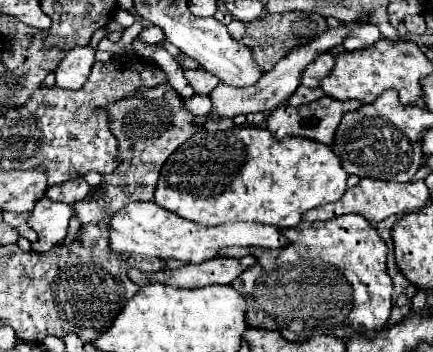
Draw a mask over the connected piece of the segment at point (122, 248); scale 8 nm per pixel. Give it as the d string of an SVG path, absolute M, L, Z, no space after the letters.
M153 201L149 203L129 203L111 219L111 237L109 245L117 253L137 253L161 259L179 259L183 263L203 263L213 257L219 257L221 249L231 245L243 247L265 247L281 249L289 245L289 239L275 225L263 223L223 223L217 227L205 227L201 223L191 223L177 217L165 209L159 209Z

